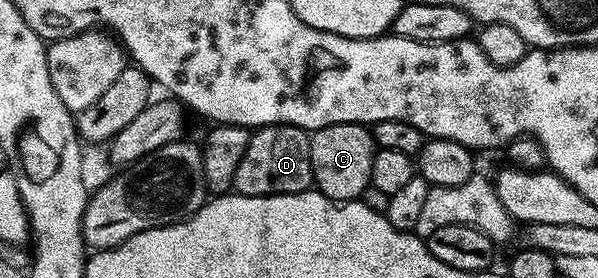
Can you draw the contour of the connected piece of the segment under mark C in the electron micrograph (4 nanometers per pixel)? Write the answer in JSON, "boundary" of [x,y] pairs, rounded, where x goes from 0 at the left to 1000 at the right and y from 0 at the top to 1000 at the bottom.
{"boundary":[[[600,439],[559,446],[520,486],[518,576],[522,579],[522,651],[527,680],[557,712],[560,727],[587,727],[600,716],[610,680],[617,680],[625,604],[630,518],[622,471]]]}

